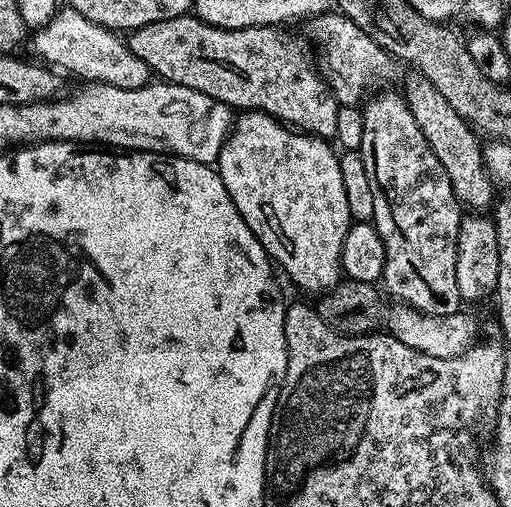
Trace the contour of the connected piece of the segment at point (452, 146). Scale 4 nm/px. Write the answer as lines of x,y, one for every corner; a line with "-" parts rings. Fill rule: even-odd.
409,70
402,86
402,96
408,103
410,113
425,134
430,149
442,161
442,169
446,169
446,177
450,177
450,185
456,194
456,200
461,208
472,213
484,213
493,206
494,184
488,175
484,164
484,153
481,140
477,132
461,115
446,101
446,97
435,89
434,85
426,79
421,71
-
477,139
477,140
476,140
-
488,207
488,208
487,208

